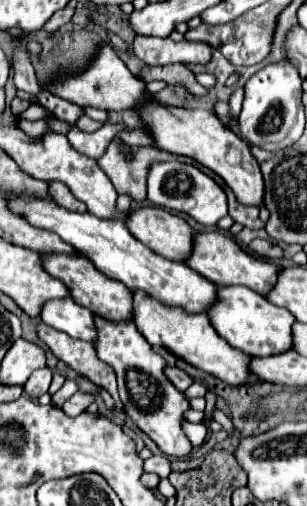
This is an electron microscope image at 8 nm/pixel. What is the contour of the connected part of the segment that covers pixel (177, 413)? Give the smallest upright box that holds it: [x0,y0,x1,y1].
[95,317,191,457]

